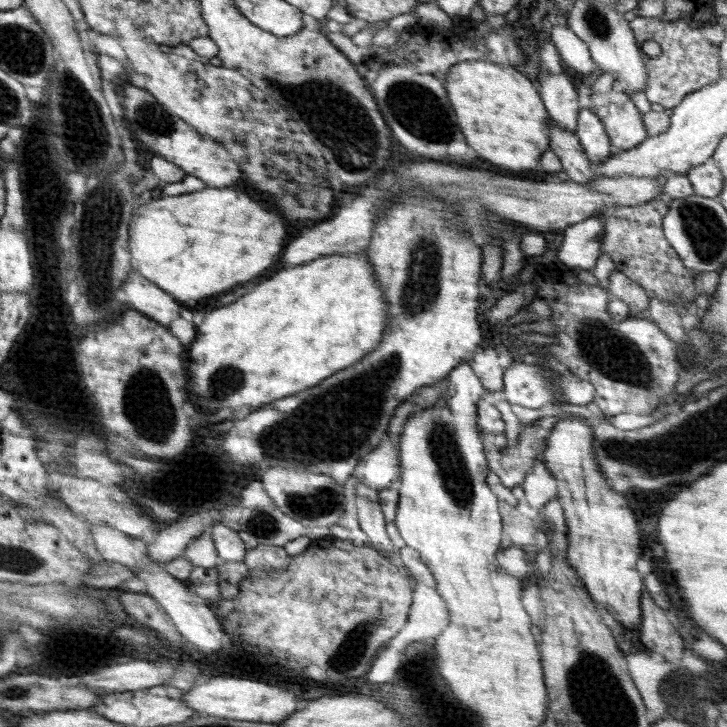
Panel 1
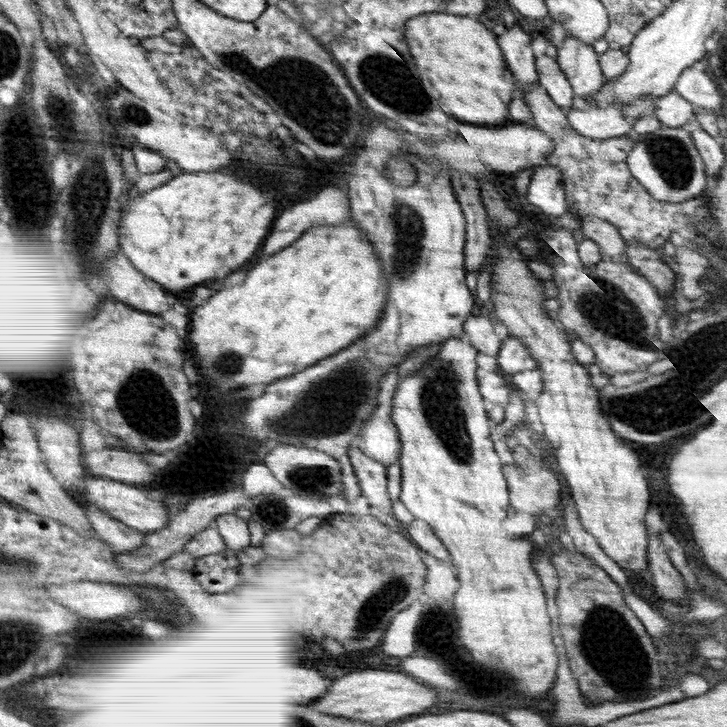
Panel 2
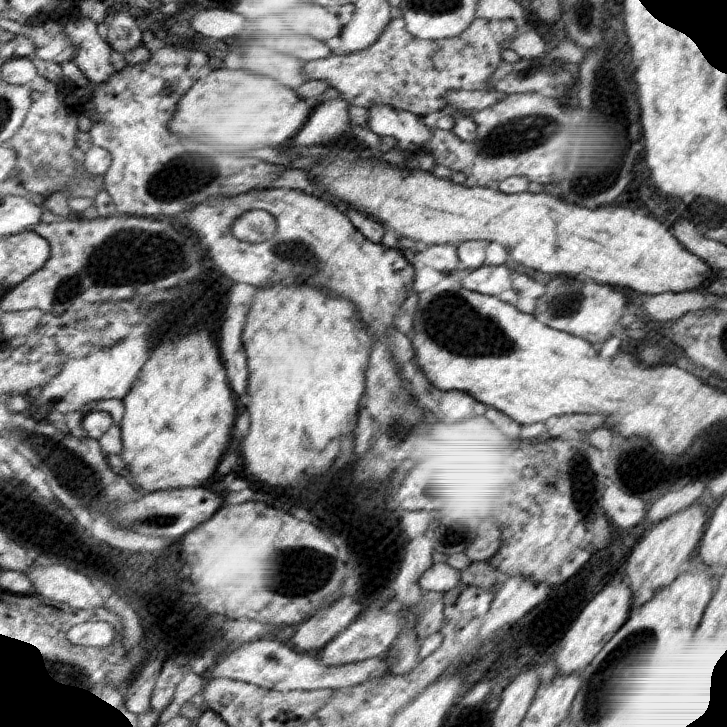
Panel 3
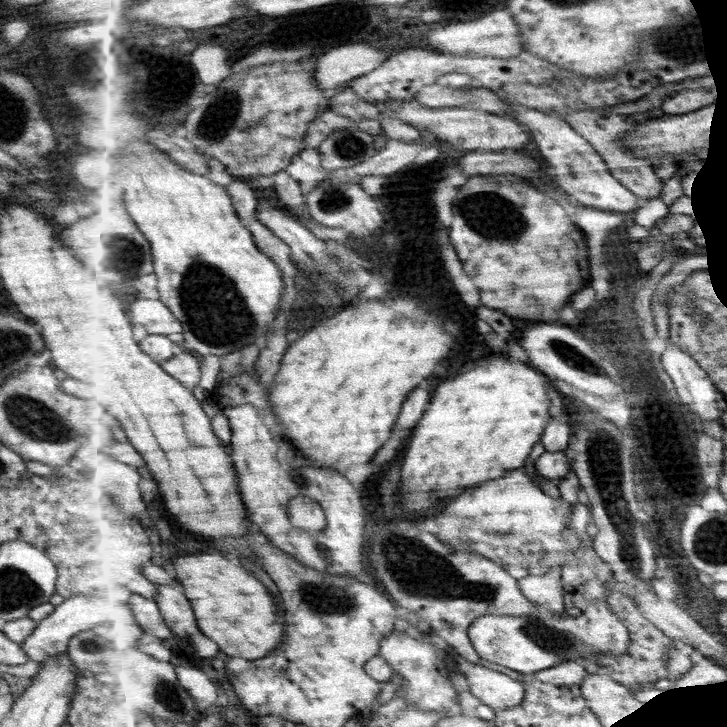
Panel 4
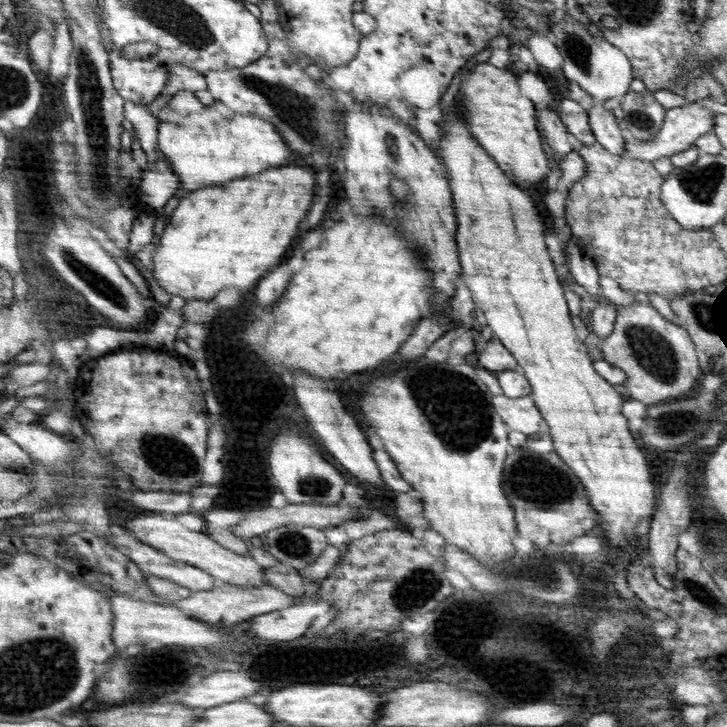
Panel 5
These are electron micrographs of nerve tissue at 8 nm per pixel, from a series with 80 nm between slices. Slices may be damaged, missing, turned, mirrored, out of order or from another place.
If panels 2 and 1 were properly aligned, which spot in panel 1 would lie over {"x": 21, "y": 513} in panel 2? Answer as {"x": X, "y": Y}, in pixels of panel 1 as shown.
{"x": 16, "y": 510}

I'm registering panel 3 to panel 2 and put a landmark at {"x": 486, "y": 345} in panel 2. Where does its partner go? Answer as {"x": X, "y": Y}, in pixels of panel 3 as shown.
{"x": 445, "y": 263}

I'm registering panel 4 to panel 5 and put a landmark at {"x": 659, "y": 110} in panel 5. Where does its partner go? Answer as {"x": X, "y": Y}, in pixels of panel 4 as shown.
{"x": 69, "y": 656}

